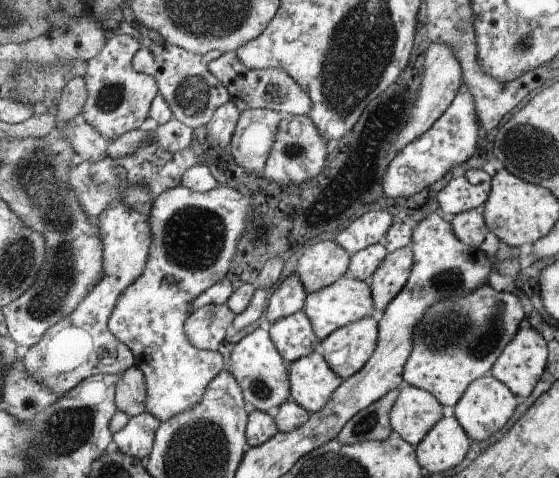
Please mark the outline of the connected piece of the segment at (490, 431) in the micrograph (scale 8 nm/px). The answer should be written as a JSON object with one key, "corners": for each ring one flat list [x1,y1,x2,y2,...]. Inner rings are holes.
{"corners":[[492,373,472,382,464,392,463,398,455,405,454,415,462,424,471,440,484,441,498,433,508,419,512,417,519,398]]}

